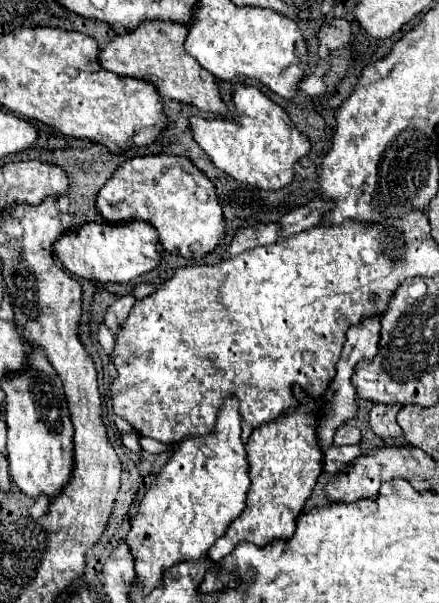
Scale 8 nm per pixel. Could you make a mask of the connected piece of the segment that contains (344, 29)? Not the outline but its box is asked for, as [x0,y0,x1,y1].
[317,18,351,50]

